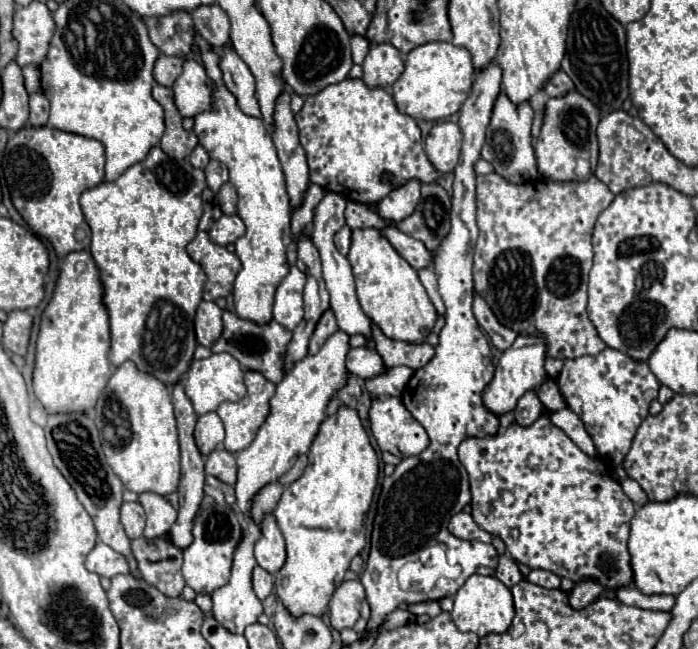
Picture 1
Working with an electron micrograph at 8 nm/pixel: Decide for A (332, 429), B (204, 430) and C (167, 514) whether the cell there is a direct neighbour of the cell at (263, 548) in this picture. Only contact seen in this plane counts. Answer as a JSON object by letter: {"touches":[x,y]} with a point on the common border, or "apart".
{"A":{"touches":[284,541]},"B":"apart","C":"apart"}

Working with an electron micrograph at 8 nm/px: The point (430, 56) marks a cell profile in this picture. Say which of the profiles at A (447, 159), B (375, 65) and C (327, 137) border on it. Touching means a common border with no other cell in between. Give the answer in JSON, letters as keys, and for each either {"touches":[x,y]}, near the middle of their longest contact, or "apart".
{"A":{"touches":[441,120]},"B":{"touches":[401,73]},"C":{"touches":[400,110]}}

